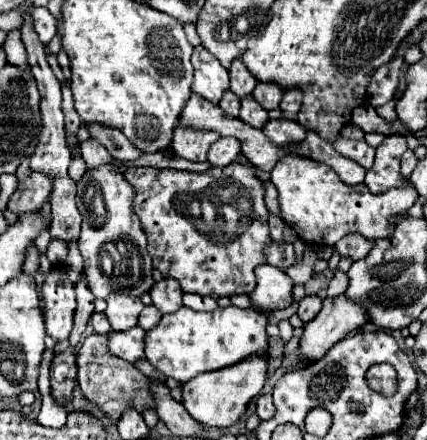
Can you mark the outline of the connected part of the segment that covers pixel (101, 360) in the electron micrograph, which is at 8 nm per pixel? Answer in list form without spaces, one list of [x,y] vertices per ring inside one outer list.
[[[91,335],[83,341],[77,351],[77,367],[79,367],[79,387],[95,407],[99,407],[113,423],[117,423],[127,409],[135,409],[143,413],[145,409],[155,411],[155,399],[151,395],[149,379],[131,363],[125,363],[117,355],[107,351],[107,335]]]

